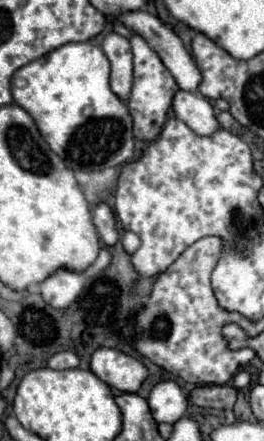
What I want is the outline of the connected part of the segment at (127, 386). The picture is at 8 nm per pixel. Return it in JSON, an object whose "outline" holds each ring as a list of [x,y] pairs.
{"outline":[[[99,347],[91,355],[89,369],[95,377],[121,393],[137,393],[143,379],[147,377],[147,369],[141,361],[107,347]]]}

